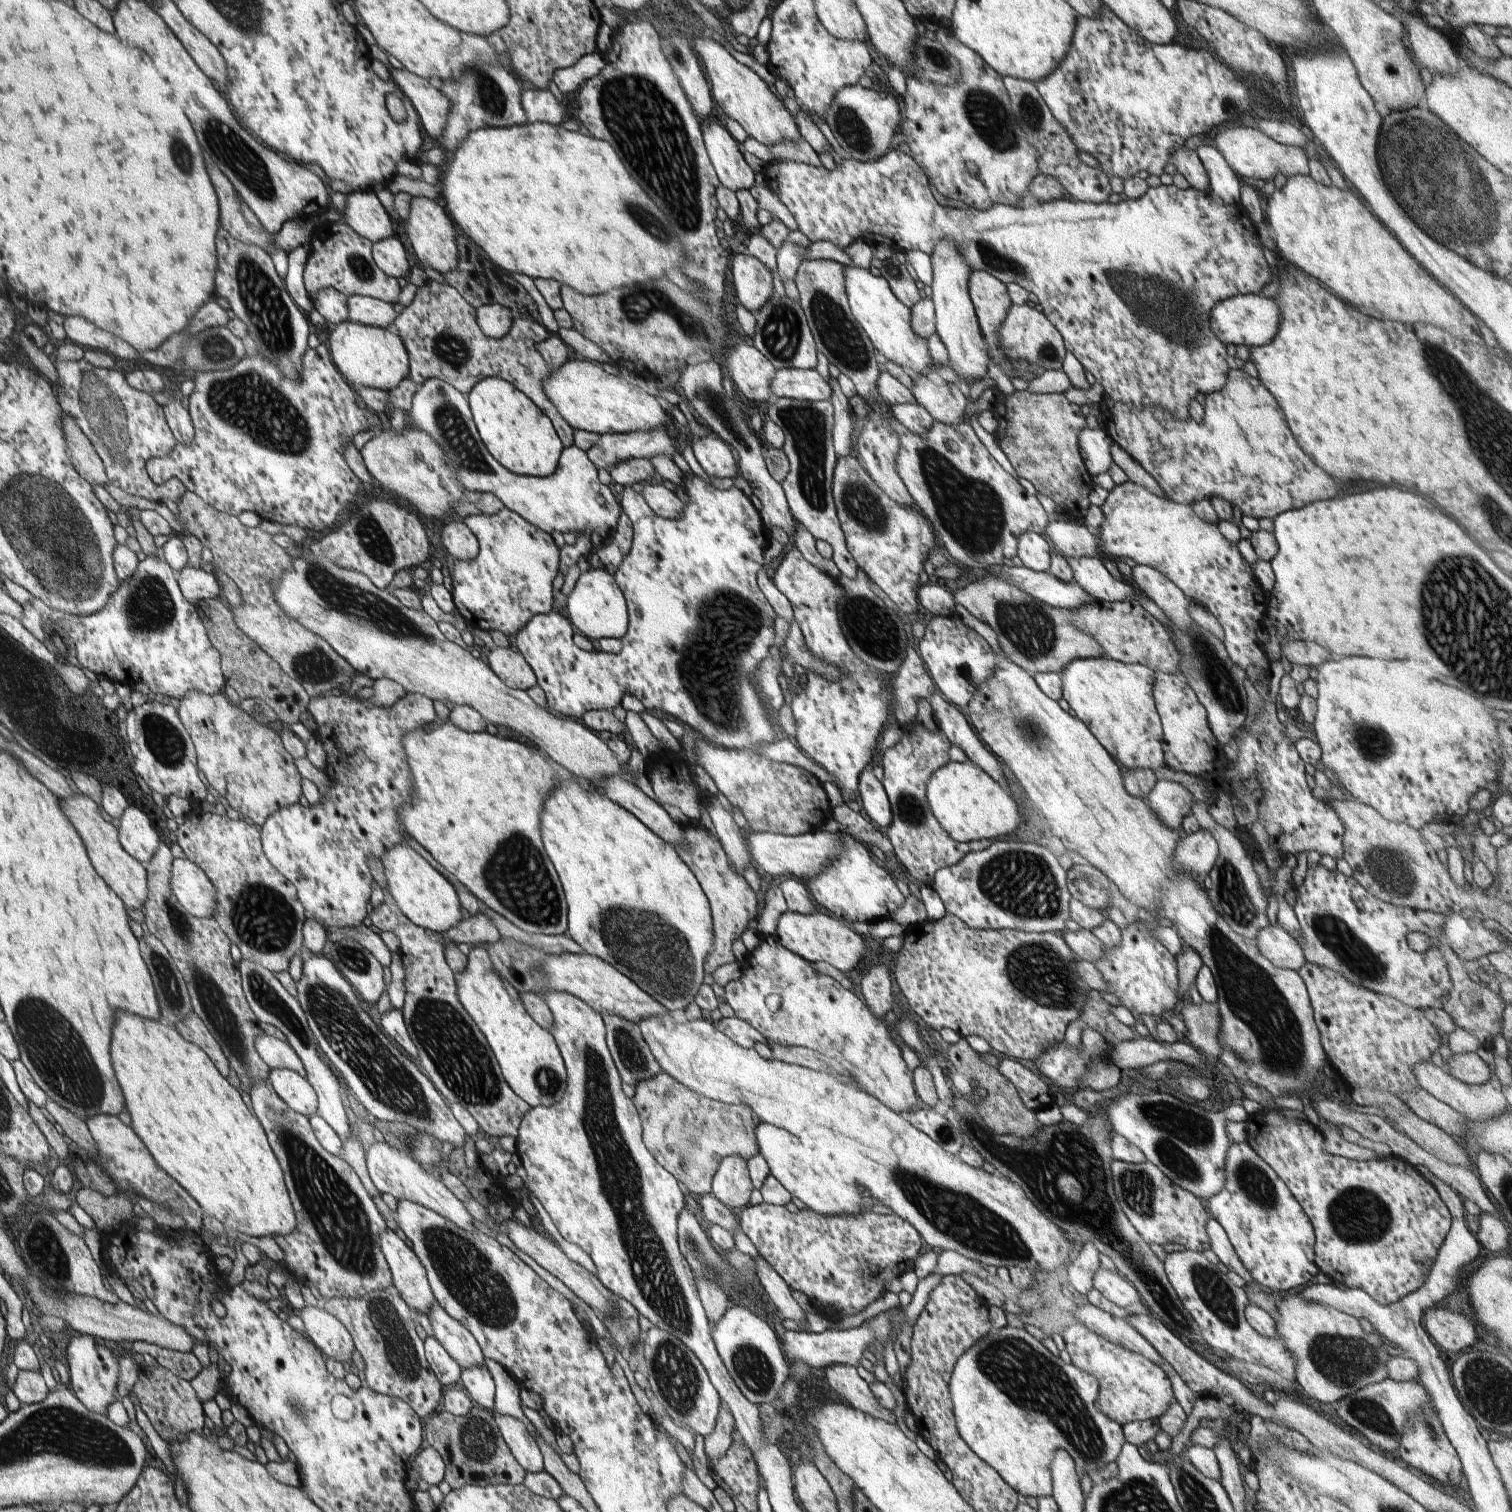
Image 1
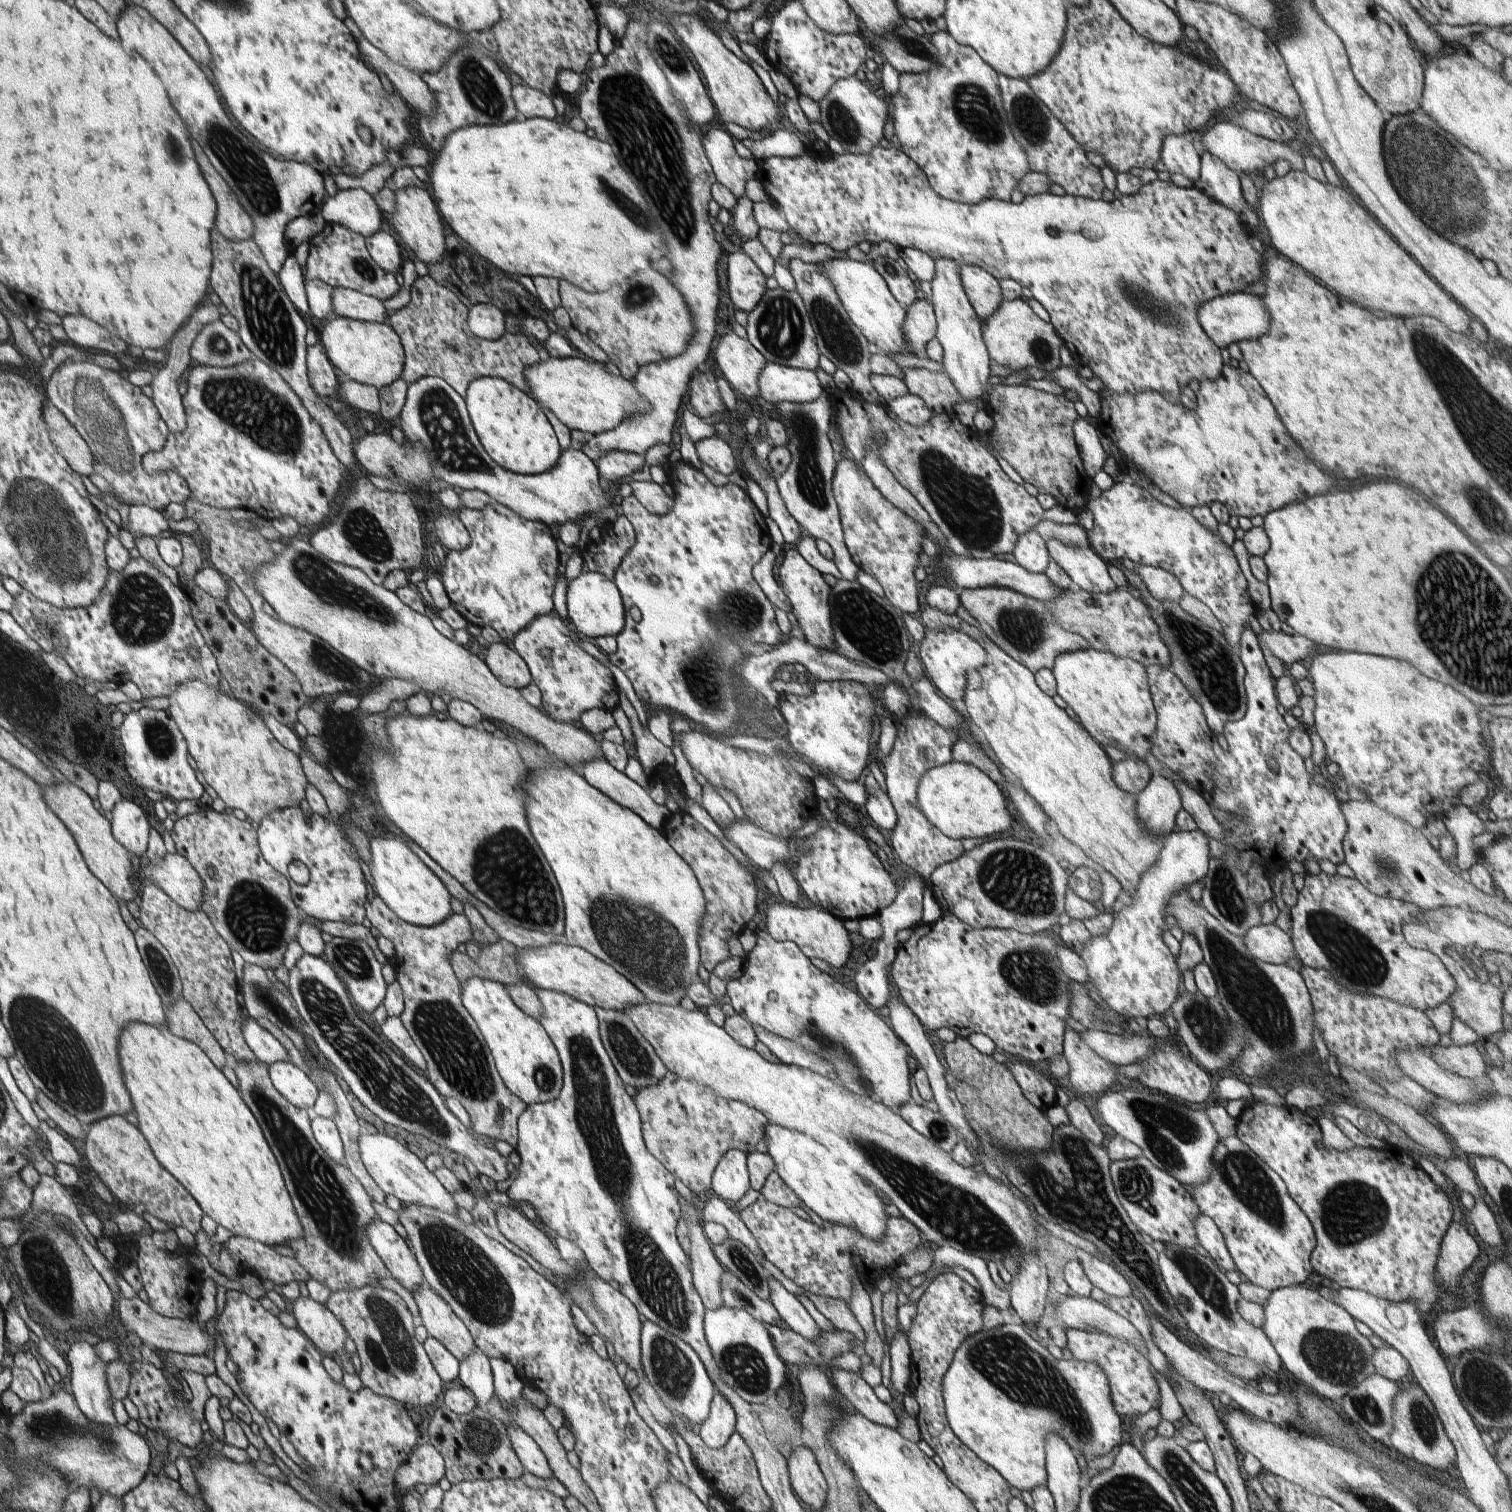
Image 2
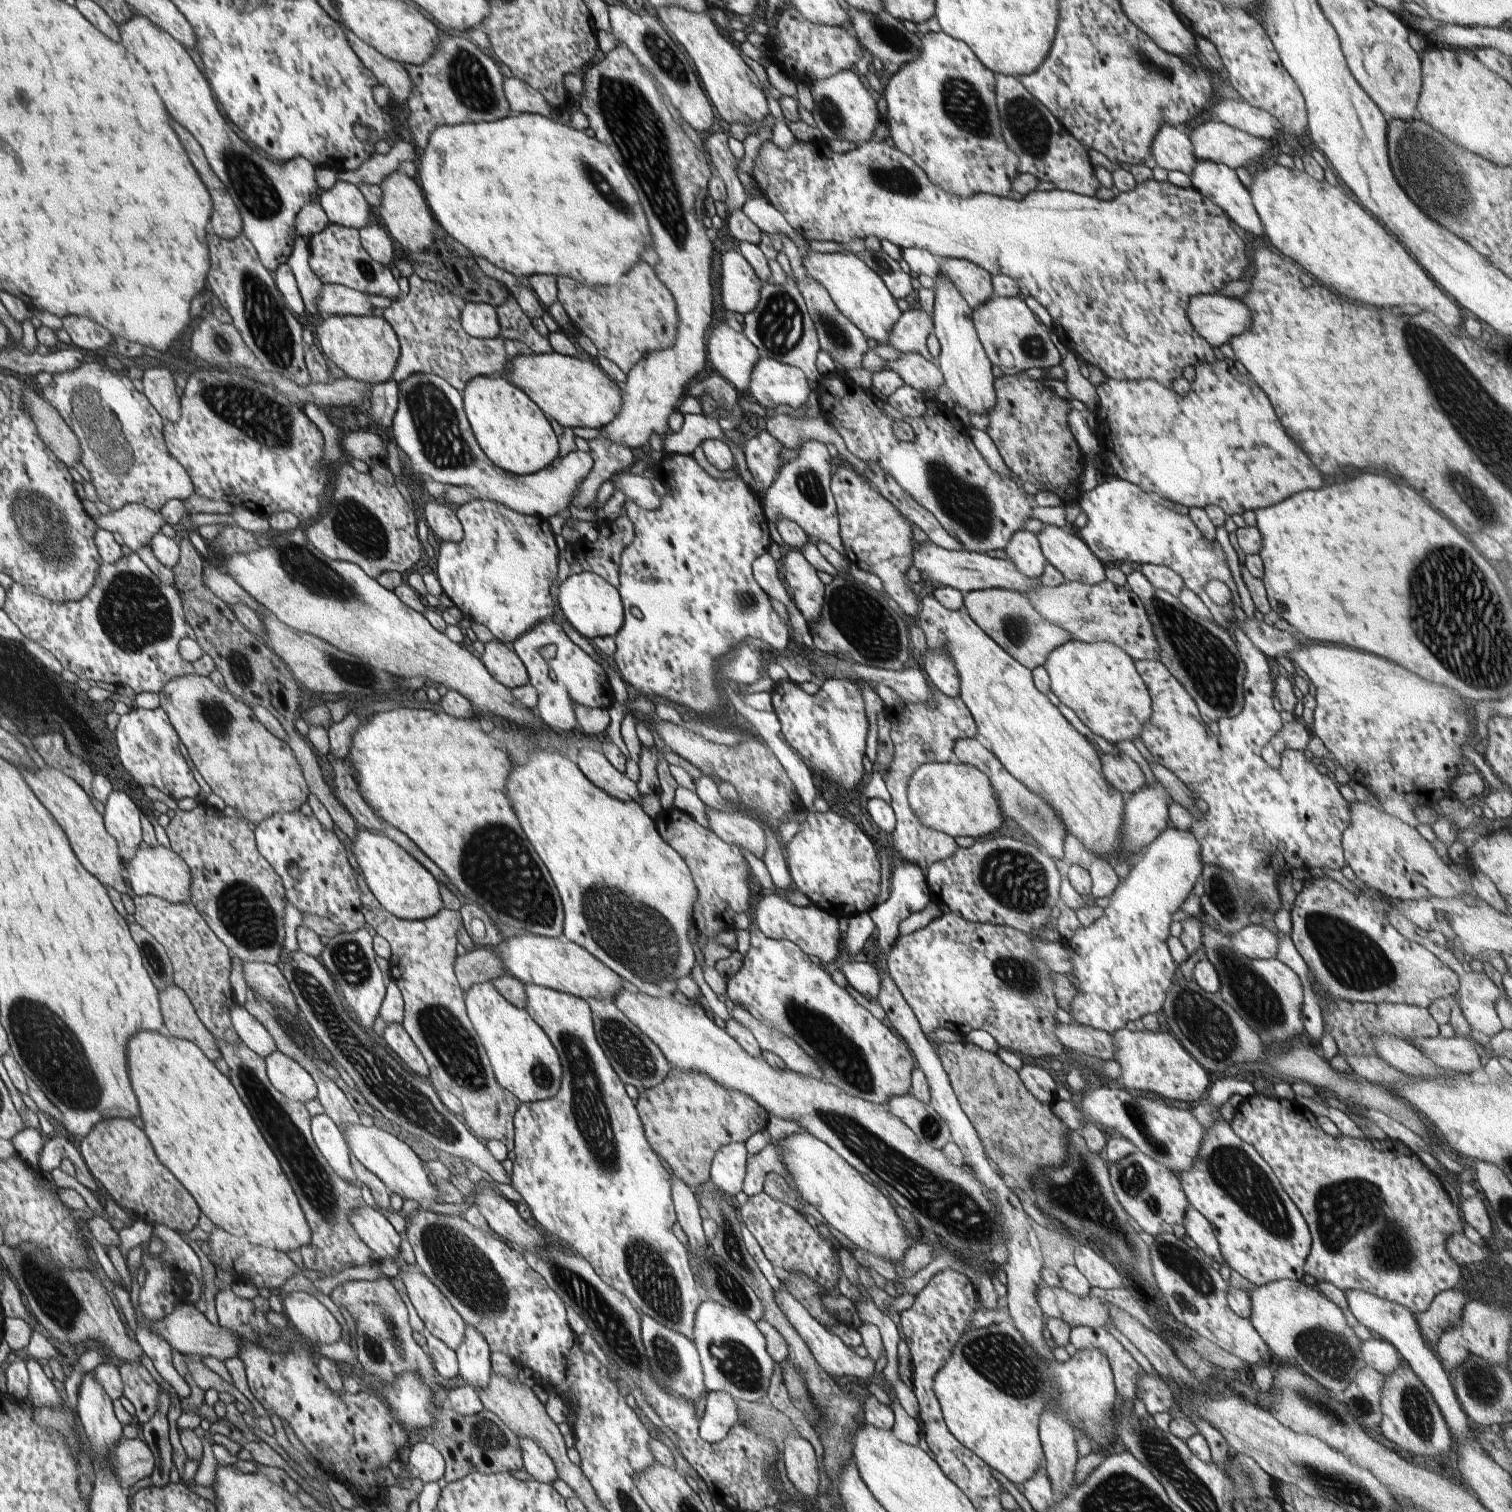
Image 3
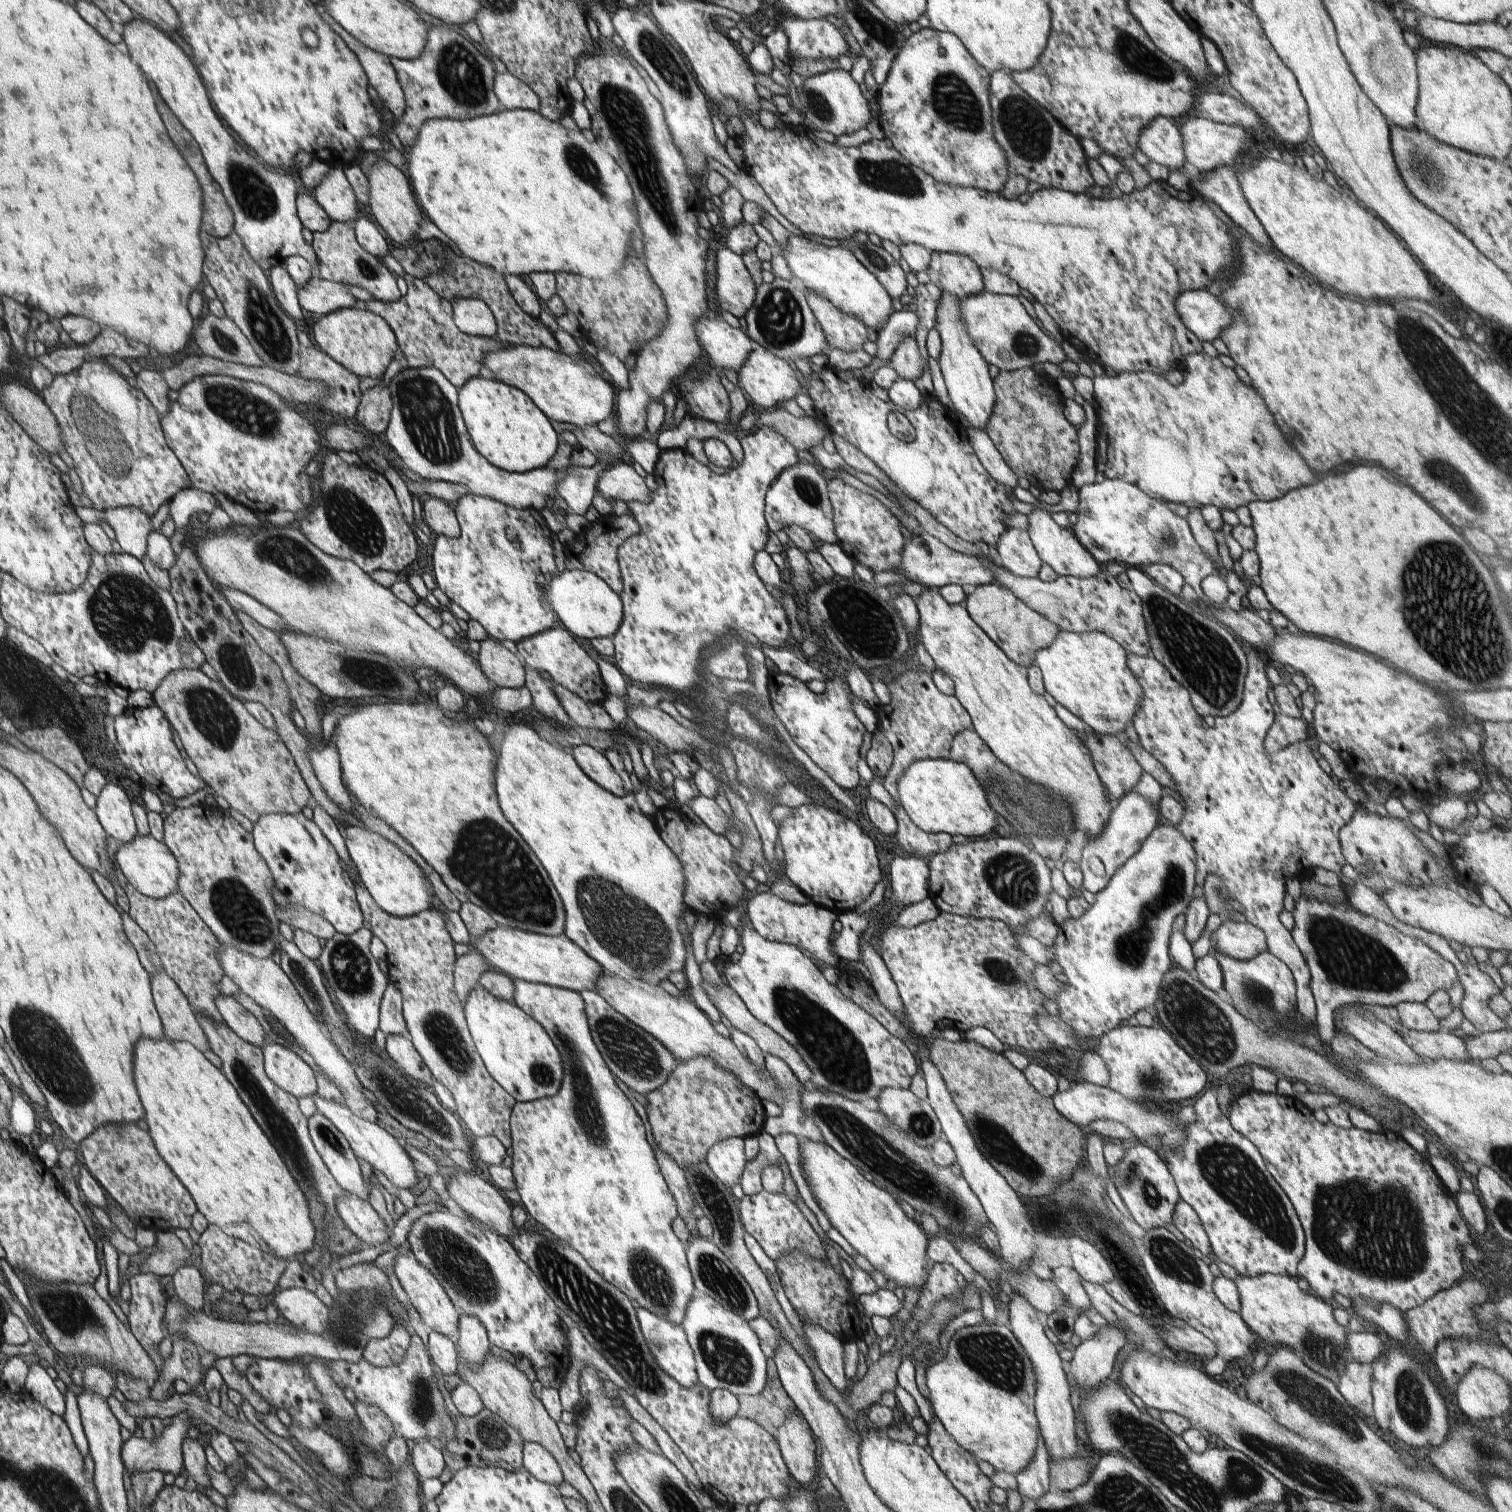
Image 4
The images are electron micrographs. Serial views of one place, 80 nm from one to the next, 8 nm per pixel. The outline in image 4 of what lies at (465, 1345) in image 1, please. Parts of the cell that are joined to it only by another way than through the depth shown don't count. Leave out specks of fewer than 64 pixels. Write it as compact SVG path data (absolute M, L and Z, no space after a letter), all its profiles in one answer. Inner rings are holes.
M404 1252L396 1258L395 1274L426 1326L447 1337L459 1330L457 1322L461 1312L453 1305L444 1287L440 1286L436 1277L415 1257L414 1253Z

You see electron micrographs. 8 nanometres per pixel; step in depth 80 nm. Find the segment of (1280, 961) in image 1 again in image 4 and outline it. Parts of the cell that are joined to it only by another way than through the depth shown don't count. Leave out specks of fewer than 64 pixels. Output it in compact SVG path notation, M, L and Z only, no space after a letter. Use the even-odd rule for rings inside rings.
M1226 921L1212 934L1211 944L1229 957L1243 961L1268 950L1263 930L1250 922Z

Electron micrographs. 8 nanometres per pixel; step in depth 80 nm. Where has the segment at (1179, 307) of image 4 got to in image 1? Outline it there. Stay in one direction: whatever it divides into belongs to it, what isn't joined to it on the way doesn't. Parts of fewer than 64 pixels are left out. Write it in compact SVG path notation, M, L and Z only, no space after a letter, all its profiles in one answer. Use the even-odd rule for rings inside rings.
M1236 295L1220 301L1212 310L1209 319L1212 330L1225 345L1244 344L1261 347L1273 341L1281 323L1281 308L1270 297L1260 295Z

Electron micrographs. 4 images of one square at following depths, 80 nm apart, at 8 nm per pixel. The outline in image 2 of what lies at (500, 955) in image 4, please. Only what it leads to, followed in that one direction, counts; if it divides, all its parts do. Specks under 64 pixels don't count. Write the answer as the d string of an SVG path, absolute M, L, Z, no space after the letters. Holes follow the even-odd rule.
M552 944L526 948L521 950L517 959L527 974L528 983L534 988L566 993L591 1007L600 1006L611 1011L624 1012L625 1009L642 1005L648 1000L645 994L615 967L596 958L591 951L574 945Z

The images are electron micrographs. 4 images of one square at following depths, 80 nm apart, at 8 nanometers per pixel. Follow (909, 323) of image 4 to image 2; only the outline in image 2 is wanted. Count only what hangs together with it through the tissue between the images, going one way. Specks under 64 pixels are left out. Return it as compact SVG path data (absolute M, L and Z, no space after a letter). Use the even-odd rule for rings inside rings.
M916 299L907 310L903 331L911 352L920 358L926 357L926 343L937 331L933 304L926 299Z

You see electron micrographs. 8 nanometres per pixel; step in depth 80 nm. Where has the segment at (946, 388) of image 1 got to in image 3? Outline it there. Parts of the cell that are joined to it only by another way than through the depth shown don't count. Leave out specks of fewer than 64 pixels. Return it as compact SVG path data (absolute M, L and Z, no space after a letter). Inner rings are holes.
M902 353L899 360L887 361L887 368L901 376L906 385L923 395L925 392L935 392L935 398L927 399L928 402L938 400L938 390L946 386L940 368L918 353Z

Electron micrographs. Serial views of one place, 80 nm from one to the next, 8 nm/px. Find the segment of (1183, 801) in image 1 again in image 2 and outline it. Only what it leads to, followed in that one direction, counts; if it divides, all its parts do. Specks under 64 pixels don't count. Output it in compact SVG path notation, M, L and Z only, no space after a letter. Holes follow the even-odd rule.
M1152 775L1148 786L1136 795L1137 817L1153 835L1168 835L1176 829L1176 815L1183 809L1178 787L1171 779Z

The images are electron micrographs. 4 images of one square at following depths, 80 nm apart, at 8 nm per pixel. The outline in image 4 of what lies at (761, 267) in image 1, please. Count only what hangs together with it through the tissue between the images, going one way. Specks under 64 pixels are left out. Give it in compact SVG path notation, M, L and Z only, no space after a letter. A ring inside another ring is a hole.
M728 248L717 253L717 300L720 310L727 310L740 318L752 308L756 298L757 286L744 264L743 258Z

